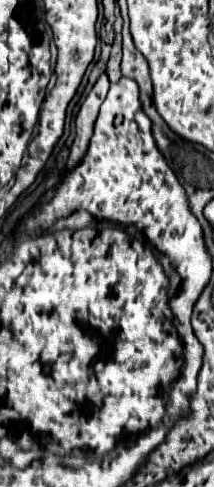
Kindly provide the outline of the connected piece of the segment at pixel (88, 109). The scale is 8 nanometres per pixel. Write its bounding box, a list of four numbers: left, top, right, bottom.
[69,73,109,167]

